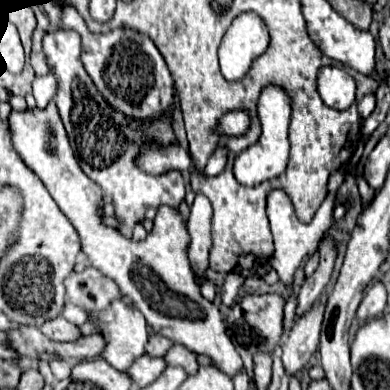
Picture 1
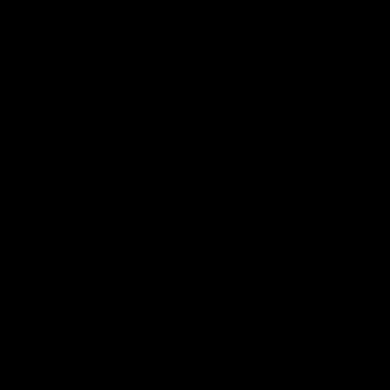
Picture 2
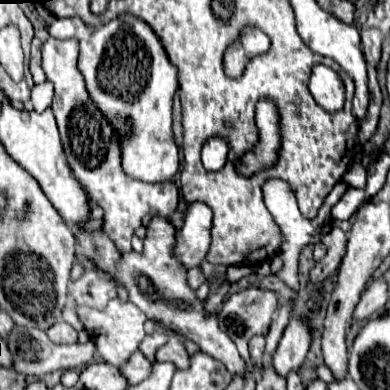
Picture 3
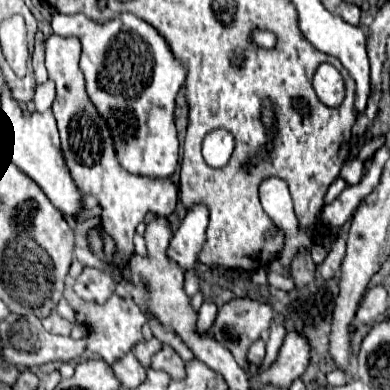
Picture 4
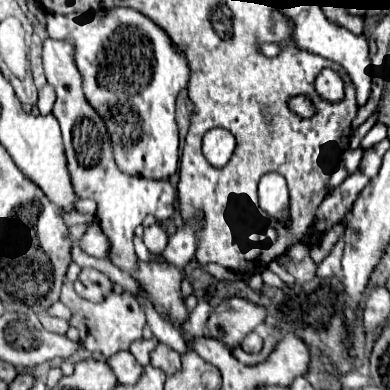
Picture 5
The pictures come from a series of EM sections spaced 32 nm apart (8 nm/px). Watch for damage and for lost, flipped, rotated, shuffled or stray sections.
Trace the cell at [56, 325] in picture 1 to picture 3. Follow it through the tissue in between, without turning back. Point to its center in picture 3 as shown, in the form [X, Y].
[61, 333]

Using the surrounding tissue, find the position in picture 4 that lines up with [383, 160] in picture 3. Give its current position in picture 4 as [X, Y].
[379, 157]

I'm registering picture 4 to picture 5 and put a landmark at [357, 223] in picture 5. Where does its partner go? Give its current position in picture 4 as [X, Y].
[361, 227]

